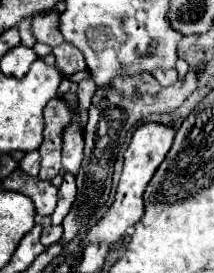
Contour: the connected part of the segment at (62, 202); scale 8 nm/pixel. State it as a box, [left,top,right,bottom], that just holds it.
[50,172,76,226]

